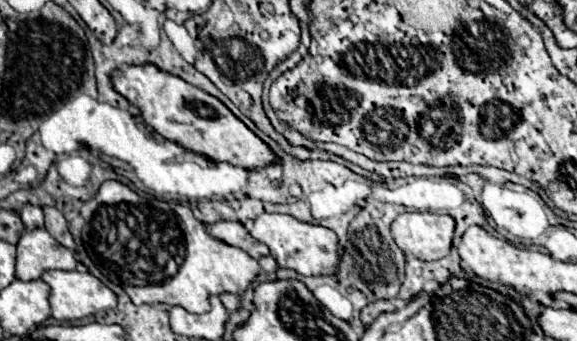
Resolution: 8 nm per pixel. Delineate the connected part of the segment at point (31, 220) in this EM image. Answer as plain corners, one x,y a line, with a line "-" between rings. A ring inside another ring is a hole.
25,204
21,210
19,210
19,216
25,224
27,230
35,230
35,228
43,228
43,210
39,206
33,206
33,204

